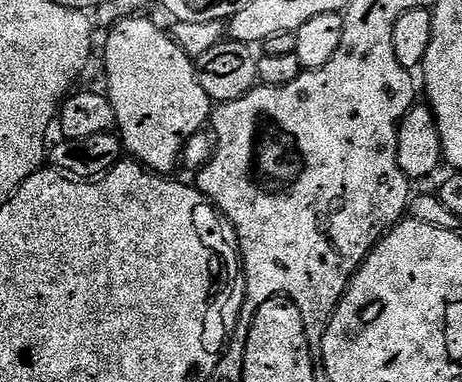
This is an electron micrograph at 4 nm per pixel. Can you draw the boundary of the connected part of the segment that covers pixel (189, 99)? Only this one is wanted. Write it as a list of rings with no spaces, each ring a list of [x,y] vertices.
[[[145,17],[125,18],[108,31],[104,89],[115,108],[115,130],[124,153],[146,170],[169,176],[179,166],[187,140],[210,121],[211,99],[199,84],[194,59],[183,52],[172,33],[164,34]]]

